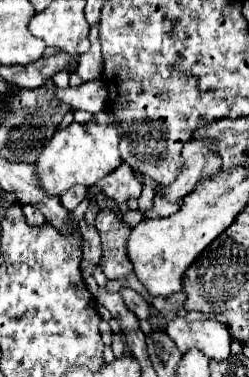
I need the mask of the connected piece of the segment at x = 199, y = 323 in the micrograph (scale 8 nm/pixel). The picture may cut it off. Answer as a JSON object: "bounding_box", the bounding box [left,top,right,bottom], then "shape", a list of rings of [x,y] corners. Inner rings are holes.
{"bounding_box":[165,318,231,360],"shape":[[[175,318],[167,324],[165,332],[181,352],[187,352],[189,348],[195,346],[203,350],[209,358],[215,360],[229,358],[231,338],[227,326],[215,318],[203,318],[193,322],[187,322],[185,318]]]}

